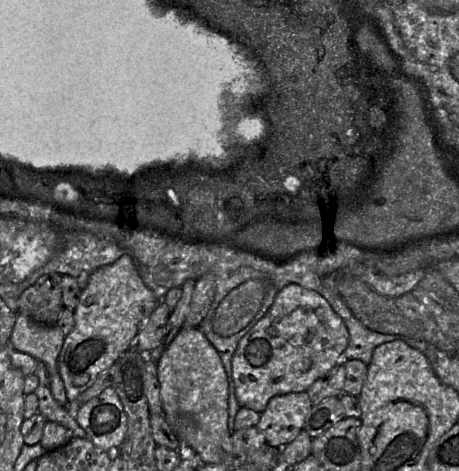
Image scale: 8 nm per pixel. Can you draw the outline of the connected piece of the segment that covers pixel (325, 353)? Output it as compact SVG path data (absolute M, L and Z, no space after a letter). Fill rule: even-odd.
M290 284L277 292L262 318L242 337L231 358L235 396L240 406L261 413L268 401L278 395L304 392L342 359L349 334L342 319L317 292Z

